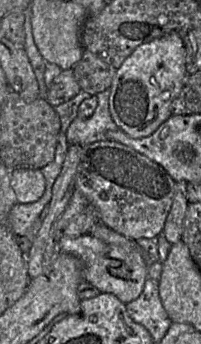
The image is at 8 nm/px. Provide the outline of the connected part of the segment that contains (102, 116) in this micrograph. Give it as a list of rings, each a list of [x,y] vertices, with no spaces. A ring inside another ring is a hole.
[[[106,90],[96,95],[97,107],[92,116],[86,119],[76,117],[66,131],[69,145],[88,145],[94,142],[107,140],[108,131],[117,131],[119,128],[113,121],[109,111],[110,91]]]

